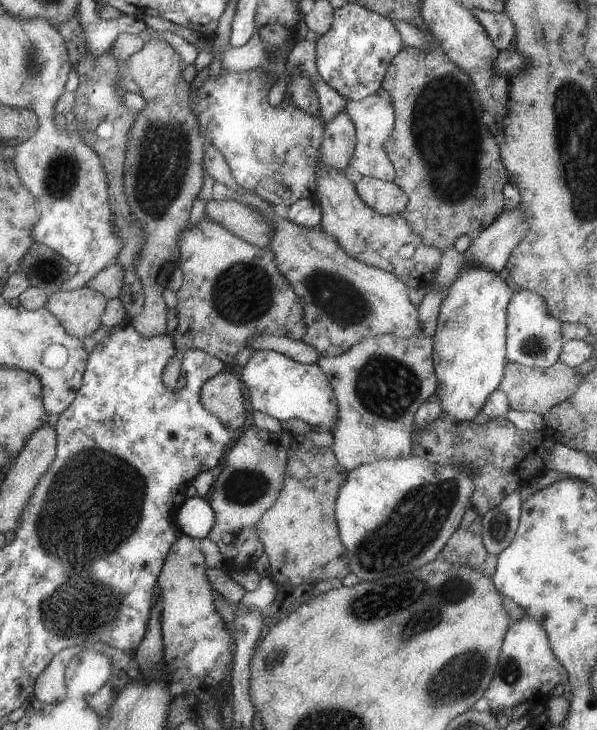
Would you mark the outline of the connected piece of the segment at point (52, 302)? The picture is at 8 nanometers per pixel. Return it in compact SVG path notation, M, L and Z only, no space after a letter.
M83 288L58 289L47 297L44 307L58 319L73 338L89 337L101 324L99 318L105 310L105 295Z

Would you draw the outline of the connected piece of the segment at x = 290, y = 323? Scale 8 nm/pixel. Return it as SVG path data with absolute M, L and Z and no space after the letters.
M207 216L191 228L185 226L177 236L177 242L180 255L177 267L183 273L183 284L176 292L177 328L170 334L174 352L184 354L186 350L201 349L231 368L235 354L247 346L249 338L268 334L297 341L306 334L303 306L289 280L278 270L274 255L267 247L252 246Z

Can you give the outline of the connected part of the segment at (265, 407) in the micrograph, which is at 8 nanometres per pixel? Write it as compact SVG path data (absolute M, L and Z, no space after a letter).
M255 350L255 354L237 372L239 373L239 380L249 390L249 404L254 411L261 412L261 414L265 414L279 423L295 418L302 420L310 427L324 426L328 428L327 432L333 432L339 412L338 402L325 372L317 367L315 362L303 364L273 350Z

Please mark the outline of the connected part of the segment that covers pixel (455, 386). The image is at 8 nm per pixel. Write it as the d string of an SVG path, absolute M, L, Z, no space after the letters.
M481 266L465 268L447 290L446 298L439 308L432 336L434 370L438 380L438 389L434 393L439 398L441 412L445 412L447 418L453 418L457 422L473 422L486 404L487 398L494 393L497 384L501 384L503 364L506 360L506 310L509 298L512 298L511 288L505 284L505 280Z

